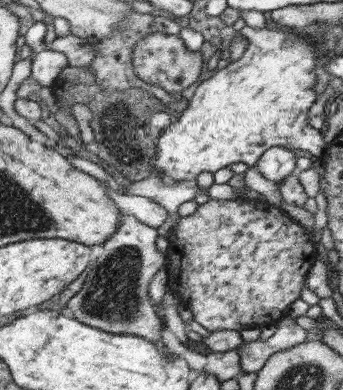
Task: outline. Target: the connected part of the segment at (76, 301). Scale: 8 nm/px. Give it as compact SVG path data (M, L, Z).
M120 212L115 232L102 242L102 254L90 267L82 287L67 302L66 309L80 323L101 329L112 335L136 335L159 346L165 352L160 332L162 318L147 294L149 279L166 266L165 252L158 253L154 240L159 235L156 228L140 223L135 217Z

